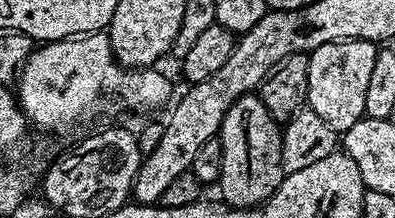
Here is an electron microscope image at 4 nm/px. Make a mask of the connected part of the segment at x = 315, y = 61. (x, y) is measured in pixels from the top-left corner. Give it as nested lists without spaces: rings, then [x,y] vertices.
[[[334,41],[312,49],[308,56],[306,108],[317,111],[340,135],[365,116],[365,91],[369,88],[376,52],[374,41]]]

